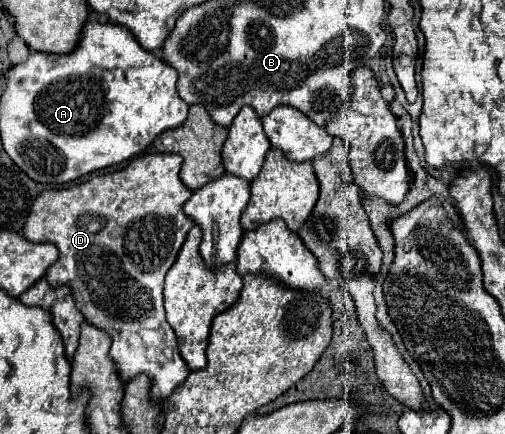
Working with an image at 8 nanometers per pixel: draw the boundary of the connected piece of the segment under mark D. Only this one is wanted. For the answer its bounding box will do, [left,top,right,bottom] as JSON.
[23,154,193,400]

